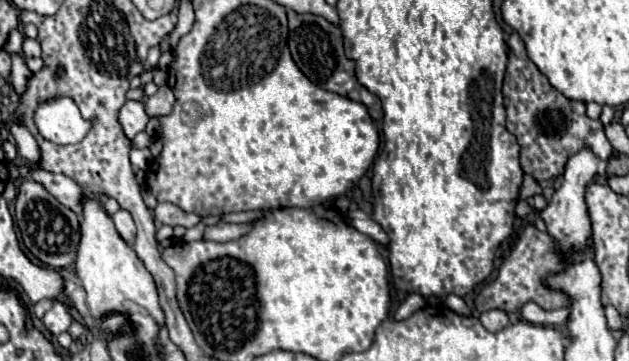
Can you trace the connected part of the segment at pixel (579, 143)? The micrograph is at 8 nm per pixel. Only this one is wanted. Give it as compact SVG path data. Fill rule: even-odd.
M512 33L506 45L508 45L508 69L518 69L526 77L524 91L510 89L508 83L504 83L502 87L504 107L508 113L506 129L514 133L518 139L522 171L532 175L536 181L556 179L558 175L562 175L566 159L578 153L582 147L590 147L600 159L606 161L612 155L612 145L604 135L602 123L586 115L586 105L582 101L568 99L550 85L550 81L530 61L518 33Z

